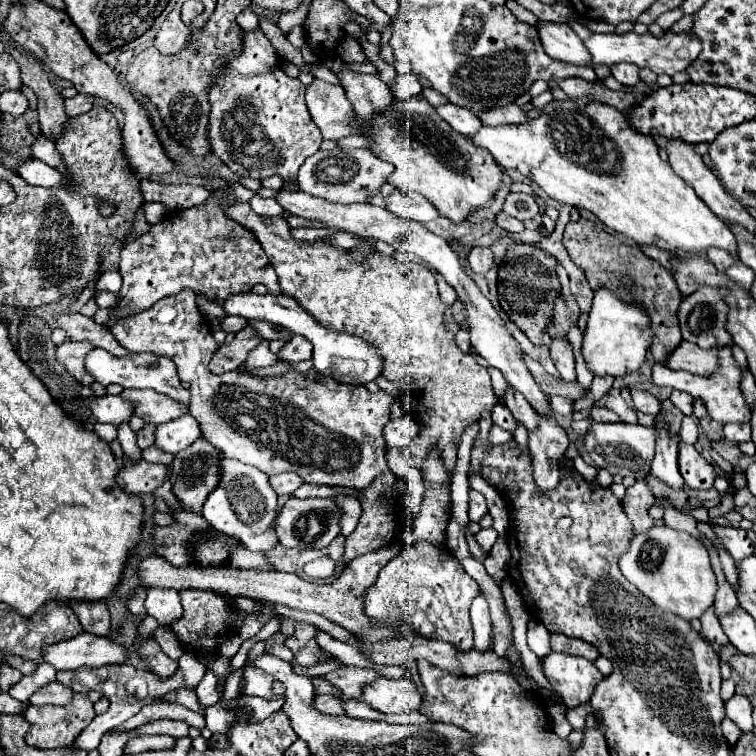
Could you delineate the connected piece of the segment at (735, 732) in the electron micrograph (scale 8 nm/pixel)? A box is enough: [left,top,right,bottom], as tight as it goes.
[723,718,741,746]

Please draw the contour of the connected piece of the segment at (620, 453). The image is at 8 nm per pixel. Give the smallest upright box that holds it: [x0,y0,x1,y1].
[583,422,655,480]

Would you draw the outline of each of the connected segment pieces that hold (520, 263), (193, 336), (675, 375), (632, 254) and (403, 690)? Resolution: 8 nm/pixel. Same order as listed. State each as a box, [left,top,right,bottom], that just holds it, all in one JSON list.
[[497,244,561,344],[111,290,393,490],[653,346,751,424],[563,218,681,362],[361,678,421,714]]

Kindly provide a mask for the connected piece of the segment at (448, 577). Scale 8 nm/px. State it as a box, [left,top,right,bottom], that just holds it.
[365,542,477,650]

